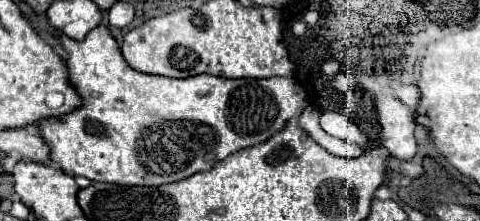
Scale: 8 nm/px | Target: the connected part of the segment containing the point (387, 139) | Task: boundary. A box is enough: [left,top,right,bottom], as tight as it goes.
[375,94,417,162]

